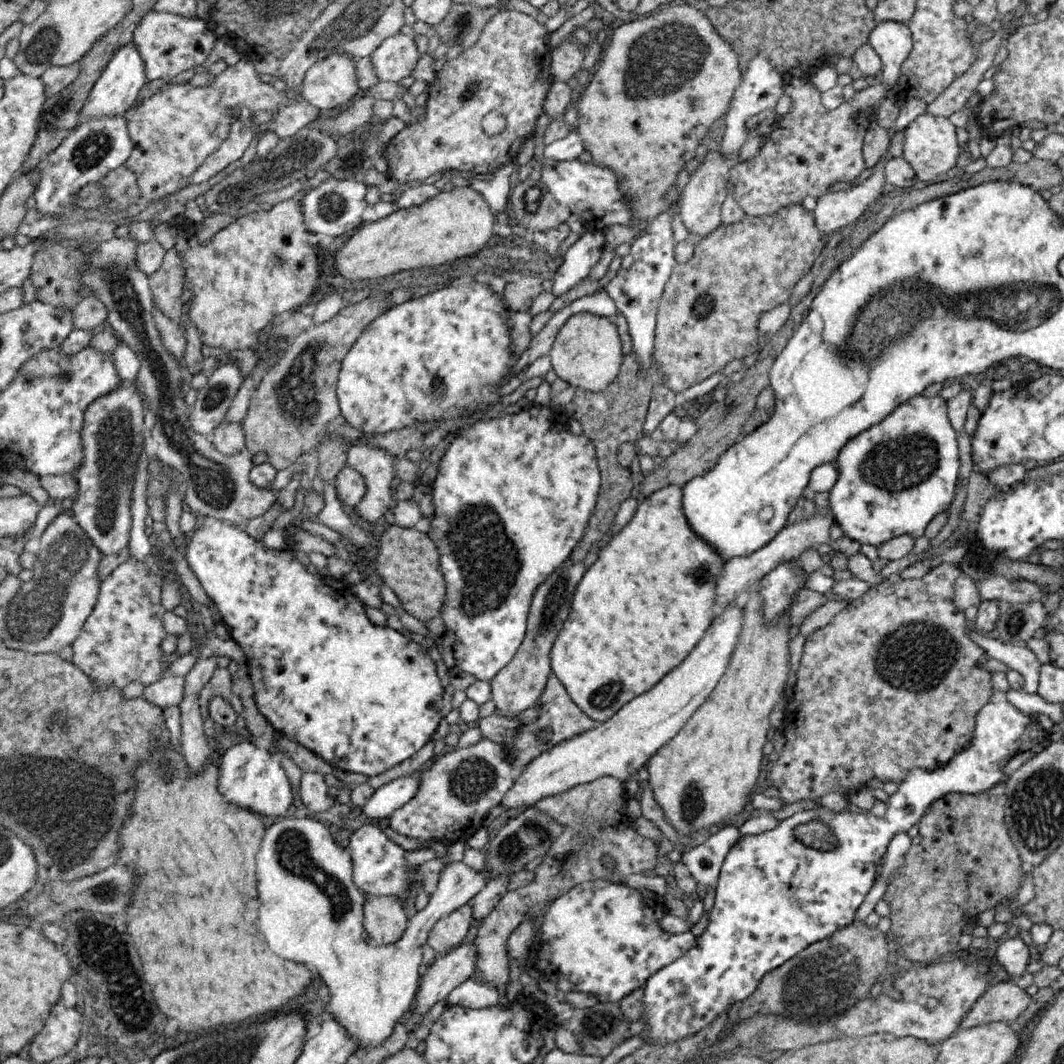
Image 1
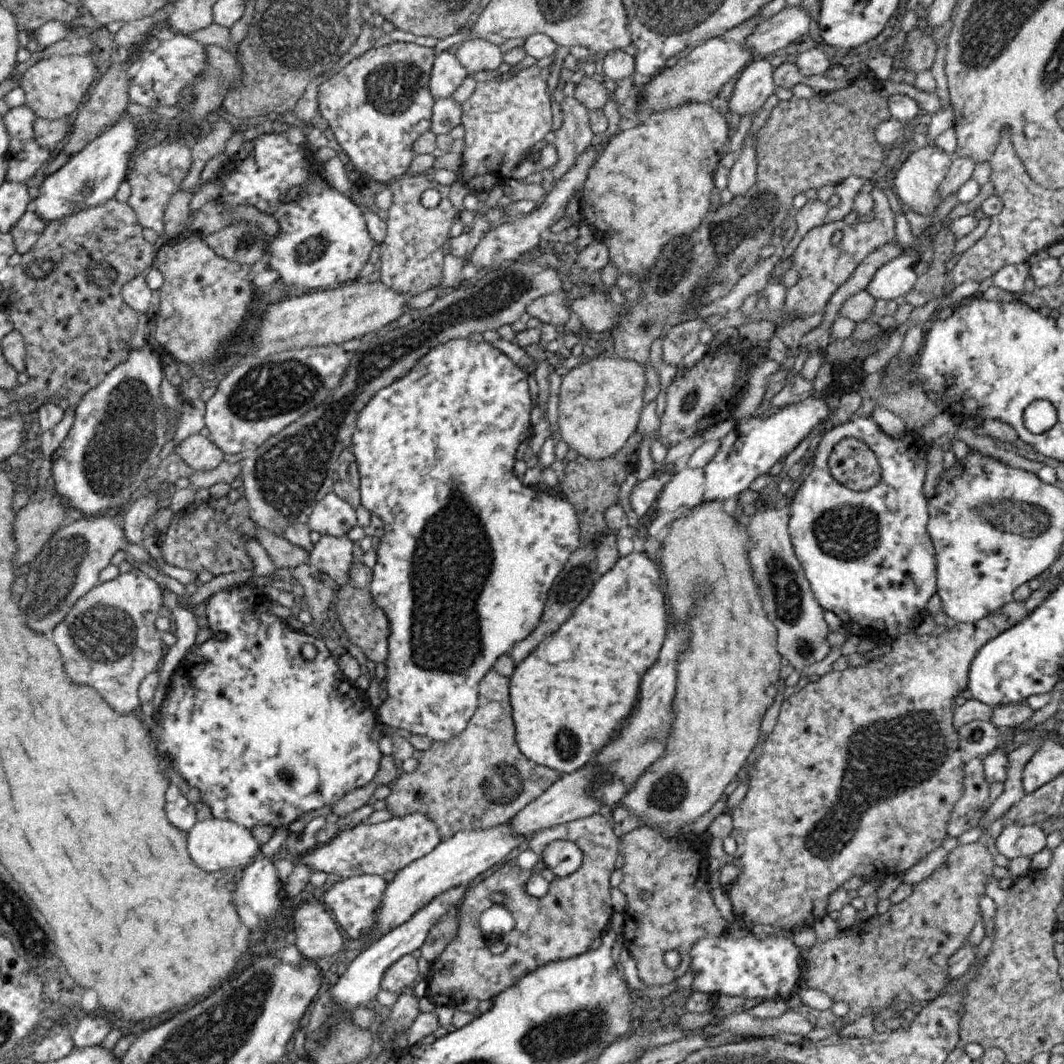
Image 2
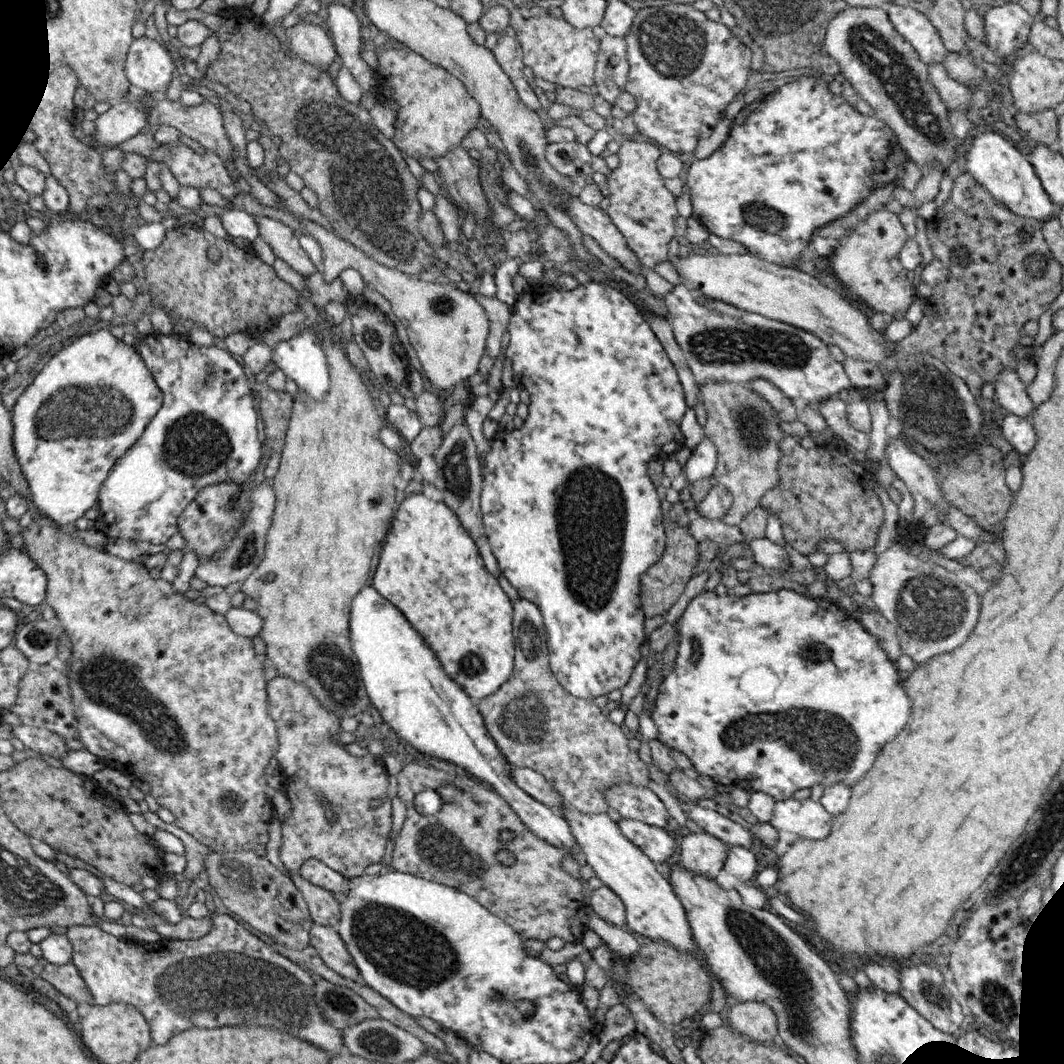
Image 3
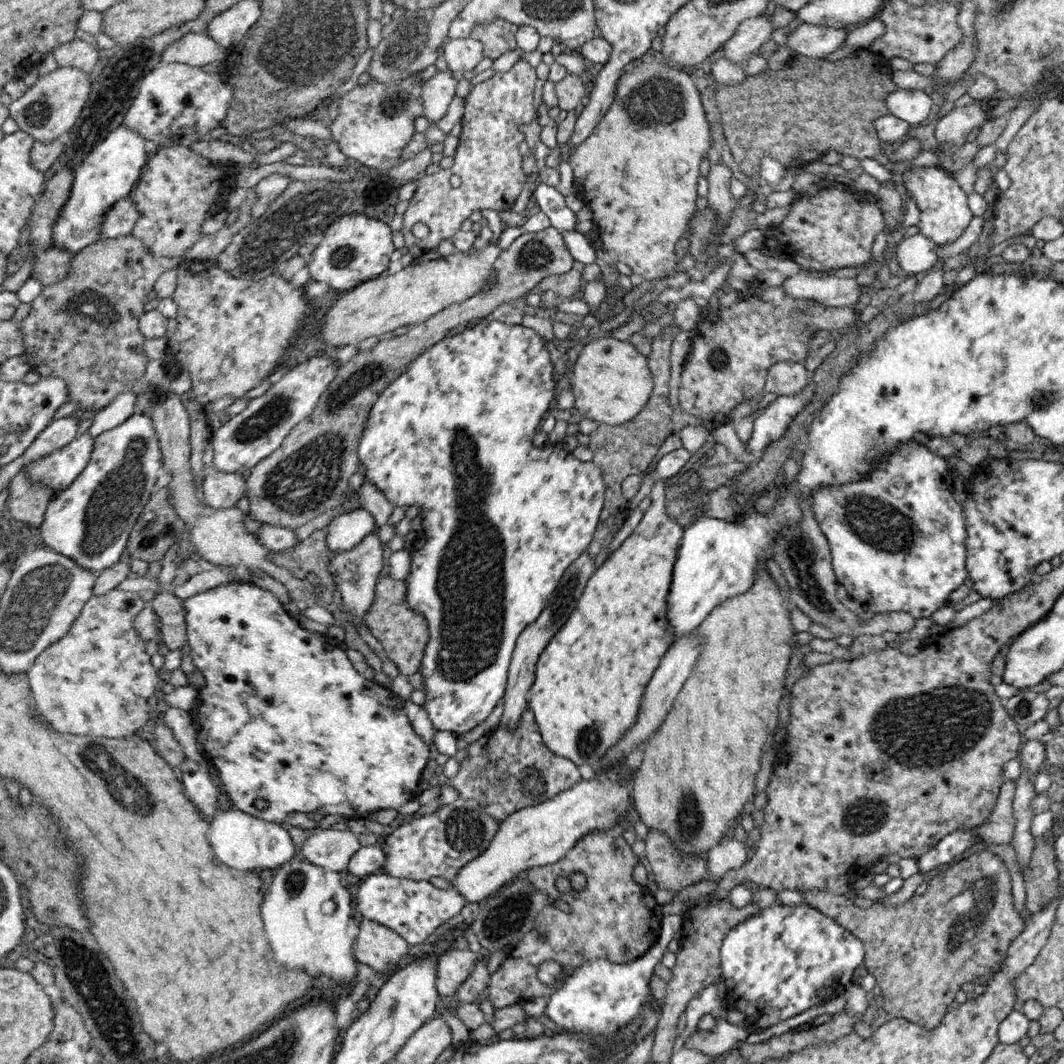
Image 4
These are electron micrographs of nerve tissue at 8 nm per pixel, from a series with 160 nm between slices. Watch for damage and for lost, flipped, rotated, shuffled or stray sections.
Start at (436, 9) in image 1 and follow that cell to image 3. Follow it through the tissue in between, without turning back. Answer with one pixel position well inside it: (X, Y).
(585, 9)

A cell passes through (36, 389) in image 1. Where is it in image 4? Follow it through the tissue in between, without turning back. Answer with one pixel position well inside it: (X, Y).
(60, 469)

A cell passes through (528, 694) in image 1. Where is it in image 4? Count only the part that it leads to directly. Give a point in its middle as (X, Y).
(530, 643)

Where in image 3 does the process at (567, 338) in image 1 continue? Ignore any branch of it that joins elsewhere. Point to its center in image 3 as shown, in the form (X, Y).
(449, 328)

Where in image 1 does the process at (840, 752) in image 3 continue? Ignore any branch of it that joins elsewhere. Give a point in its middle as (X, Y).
(363, 697)

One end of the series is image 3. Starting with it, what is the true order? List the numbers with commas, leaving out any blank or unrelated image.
3, 2, 4, 1

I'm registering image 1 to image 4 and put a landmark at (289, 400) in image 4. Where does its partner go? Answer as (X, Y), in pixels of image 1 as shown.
(279, 346)

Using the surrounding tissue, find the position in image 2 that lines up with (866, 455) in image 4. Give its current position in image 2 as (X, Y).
(841, 471)

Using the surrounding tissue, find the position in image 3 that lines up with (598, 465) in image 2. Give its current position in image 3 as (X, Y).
(448, 392)

